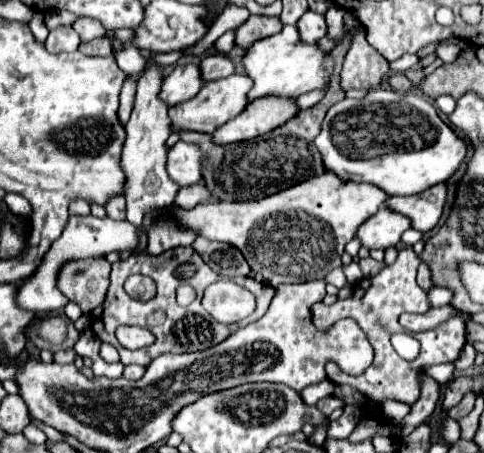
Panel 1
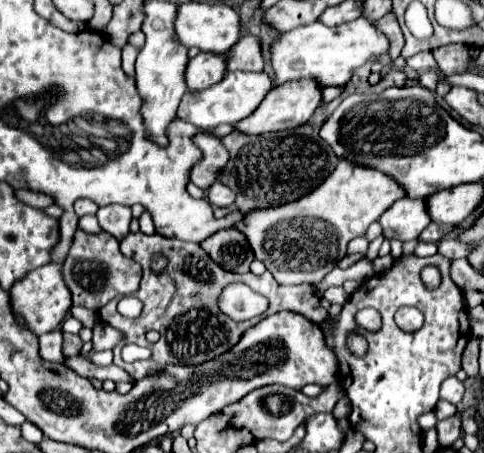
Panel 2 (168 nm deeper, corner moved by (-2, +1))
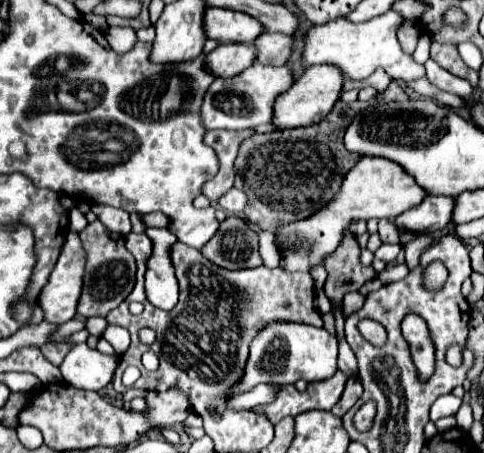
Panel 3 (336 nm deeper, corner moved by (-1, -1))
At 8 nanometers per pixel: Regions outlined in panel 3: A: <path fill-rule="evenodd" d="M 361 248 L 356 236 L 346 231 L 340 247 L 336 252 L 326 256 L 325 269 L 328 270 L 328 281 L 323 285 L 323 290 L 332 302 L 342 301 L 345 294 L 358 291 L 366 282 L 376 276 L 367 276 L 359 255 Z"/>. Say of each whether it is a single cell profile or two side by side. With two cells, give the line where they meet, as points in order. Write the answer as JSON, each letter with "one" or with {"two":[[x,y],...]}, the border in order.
{"A":"one"}

